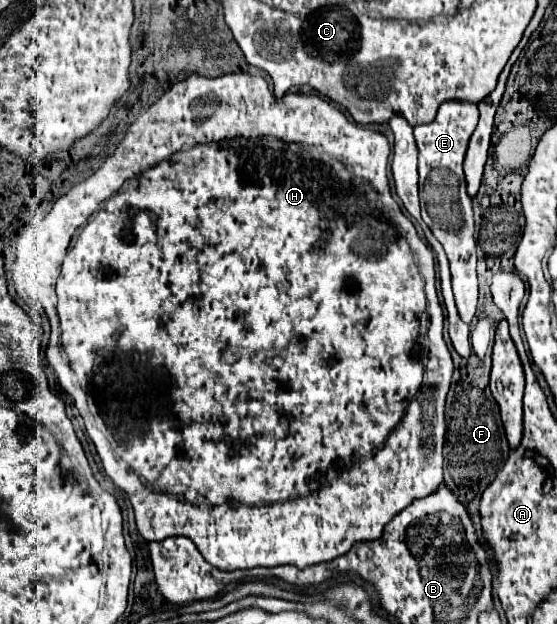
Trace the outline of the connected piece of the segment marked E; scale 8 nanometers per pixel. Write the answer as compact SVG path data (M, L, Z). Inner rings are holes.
M443 102L439 106L437 118L431 124L415 126L415 142L419 148L419 196L421 196L421 216L431 228L435 238L445 248L451 266L451 282L455 304L463 322L471 324L477 308L477 272L475 272L475 224L471 196L467 194L463 156L467 150L469 136L473 134L479 120L477 104L469 102Z

